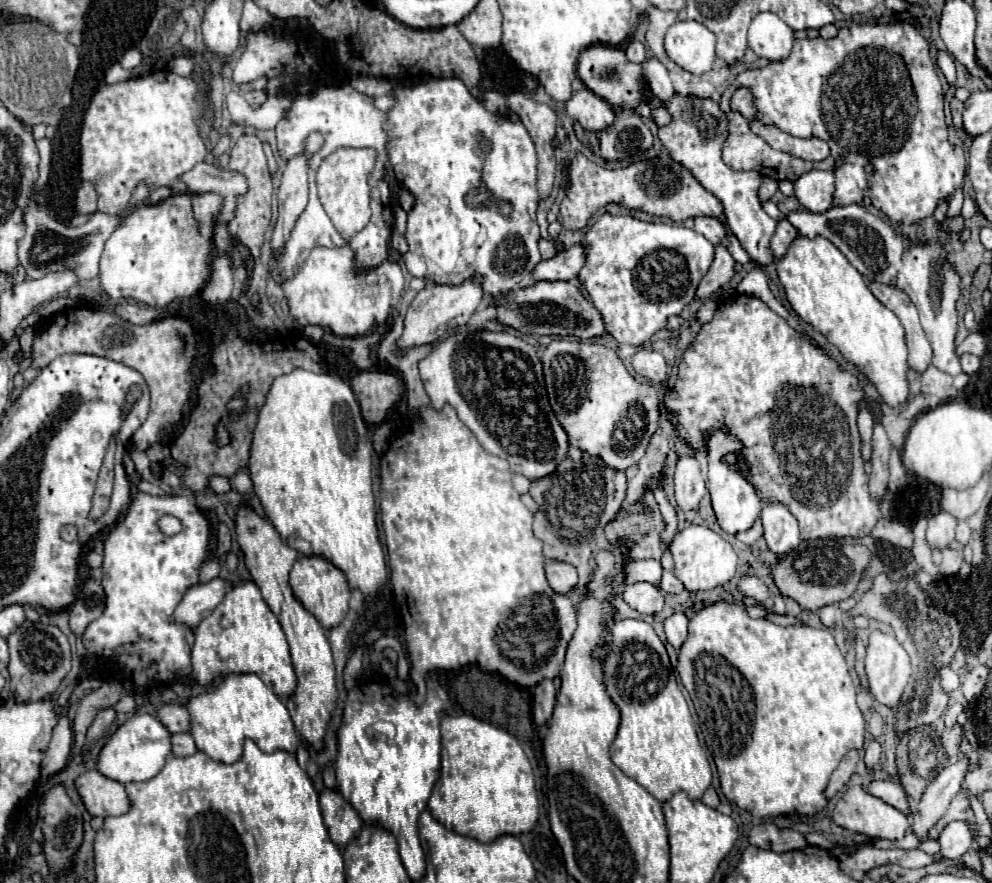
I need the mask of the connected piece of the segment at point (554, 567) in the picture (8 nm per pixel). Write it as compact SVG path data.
M546 562L546 578L556 594L566 594L578 584L576 568L566 562Z

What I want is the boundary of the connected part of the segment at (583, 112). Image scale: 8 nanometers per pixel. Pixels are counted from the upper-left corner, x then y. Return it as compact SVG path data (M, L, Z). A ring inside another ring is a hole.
M588 88L574 92L574 96L566 102L566 114L590 132L602 132L616 120L614 108Z

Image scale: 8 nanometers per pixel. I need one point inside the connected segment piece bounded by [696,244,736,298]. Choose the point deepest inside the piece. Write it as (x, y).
(722, 270)

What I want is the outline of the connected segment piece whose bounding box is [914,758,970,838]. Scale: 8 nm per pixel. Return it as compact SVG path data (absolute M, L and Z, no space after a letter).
M960 758L958 762L948 764L936 780L926 788L920 804L918 814L914 814L914 834L918 838L924 838L926 832L940 820L940 816L946 812L950 800L960 790L960 784L968 772L968 758Z

